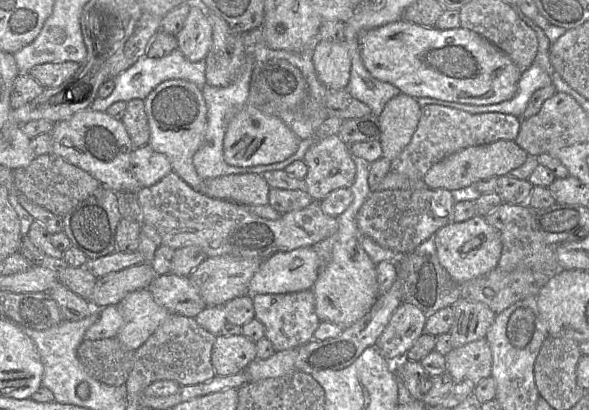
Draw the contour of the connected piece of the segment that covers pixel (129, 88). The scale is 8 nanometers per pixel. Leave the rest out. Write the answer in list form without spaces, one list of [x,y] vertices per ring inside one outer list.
[[[178,48],[169,55],[161,58],[151,58],[145,55],[124,72],[114,77],[115,87],[112,93],[107,98],[97,98],[91,104],[90,108],[105,112],[113,103],[118,101],[128,102],[132,99],[144,100],[160,83],[171,79],[187,80],[202,88],[206,85],[205,67],[205,60],[191,62],[185,58]]]

